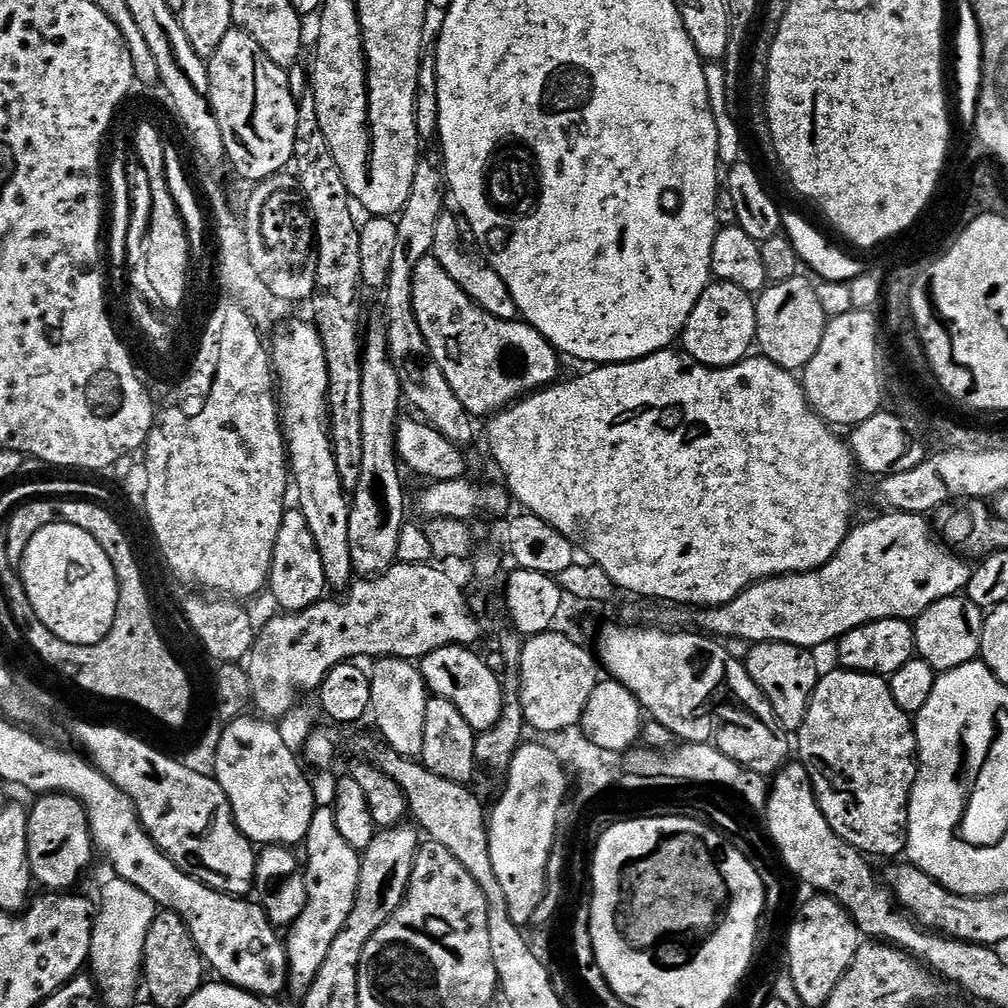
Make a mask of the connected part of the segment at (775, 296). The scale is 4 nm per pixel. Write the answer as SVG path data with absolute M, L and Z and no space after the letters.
M801 274L769 283L755 297L756 344L764 359L774 362L780 368L803 370L810 358L814 358L822 342L826 317L818 302L816 284L808 281L806 276Z

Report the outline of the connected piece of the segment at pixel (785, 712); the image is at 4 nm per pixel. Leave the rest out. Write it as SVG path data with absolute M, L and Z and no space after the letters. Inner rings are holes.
M765 640L753 643L742 661L750 678L754 678L754 682L770 702L778 722L785 730L800 728L812 697L812 691L816 688L816 681L822 675L821 669L816 669L816 660L812 656L815 655L809 649L799 648L786 642Z

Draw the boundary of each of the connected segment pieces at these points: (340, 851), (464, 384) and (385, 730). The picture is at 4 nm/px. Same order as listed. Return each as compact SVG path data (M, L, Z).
M324 806L317 807L314 818L310 822L310 830L308 831L308 838L306 841L306 849L308 848L308 864L303 865L302 871L304 874L304 881L306 882L306 906L302 910L299 918L290 925L286 932L286 947L288 950L288 983L291 991L296 991L297 994L303 994L307 992L308 987L316 980L318 970L322 970L322 962L326 962L326 953L330 950L330 942L334 942L334 938L338 938L338 930L342 930L342 926L346 926L346 918L350 918L350 910L354 910L354 902L356 901L356 895L358 894L358 874L360 873L360 857L361 853L353 846L349 840L338 830L336 825L336 813L331 807L324 808Z
M430 254L418 262L414 270L413 306L418 326L428 343L430 356L441 367L442 374L450 382L454 394L473 417L479 418L486 412L495 414L533 390L547 388L561 375L561 357L552 347L552 343L542 338L542 334L538 334L536 328L519 319L499 320L486 314L486 310L479 308L458 286L458 282L454 282L454 278L450 278L450 274L446 274L446 270L438 266L438 262Z
M386 656L375 661L370 668L372 685L371 719L376 719L379 739L390 745L398 754L409 758L419 757L422 750L423 726L426 726L426 706L430 699L428 684L419 667L401 656Z

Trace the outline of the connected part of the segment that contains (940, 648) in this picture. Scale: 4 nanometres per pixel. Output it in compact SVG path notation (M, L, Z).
M967 594L947 596L934 602L934 606L930 606L914 621L915 655L925 660L931 668L936 669L937 673L949 672L959 664L970 663L980 655L980 639L985 615L985 609L976 605Z

